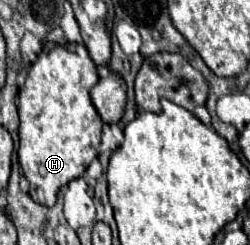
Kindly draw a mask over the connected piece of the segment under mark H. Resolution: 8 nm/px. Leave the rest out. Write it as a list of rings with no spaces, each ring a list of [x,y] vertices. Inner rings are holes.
[[[45,43],[27,73],[25,87],[17,95],[21,119],[17,153],[23,175],[31,185],[29,195],[39,205],[53,207],[59,187],[83,175],[87,165],[97,157],[103,121],[89,95],[97,81],[97,67],[83,45],[71,51],[57,43]]]

